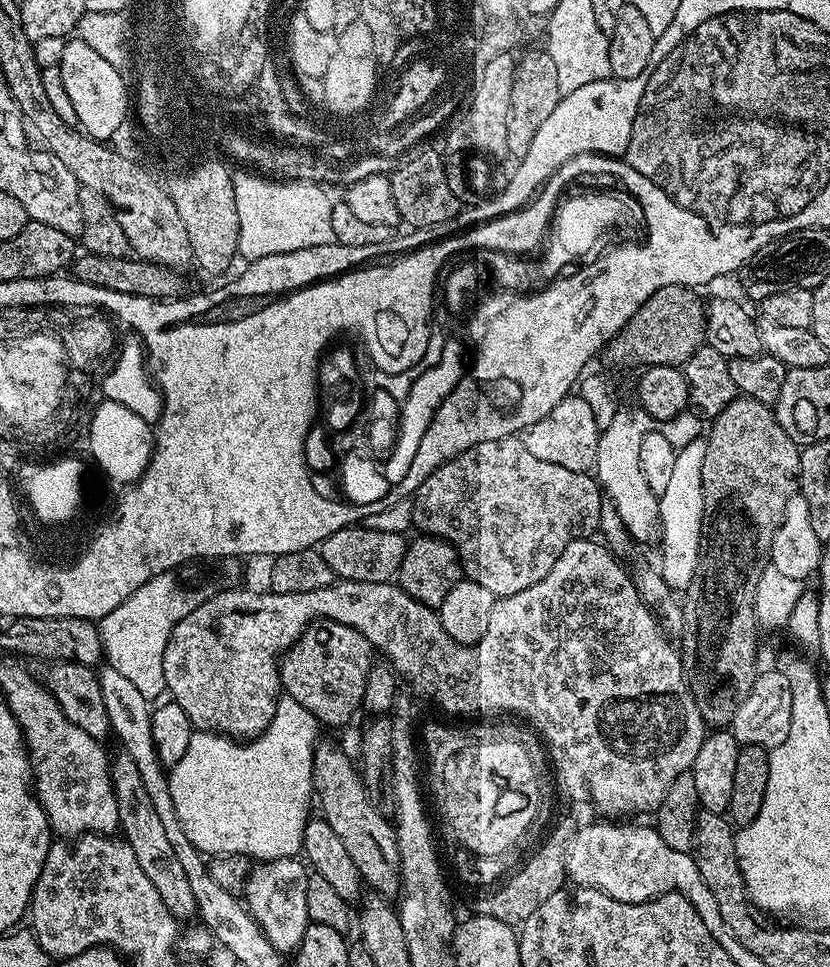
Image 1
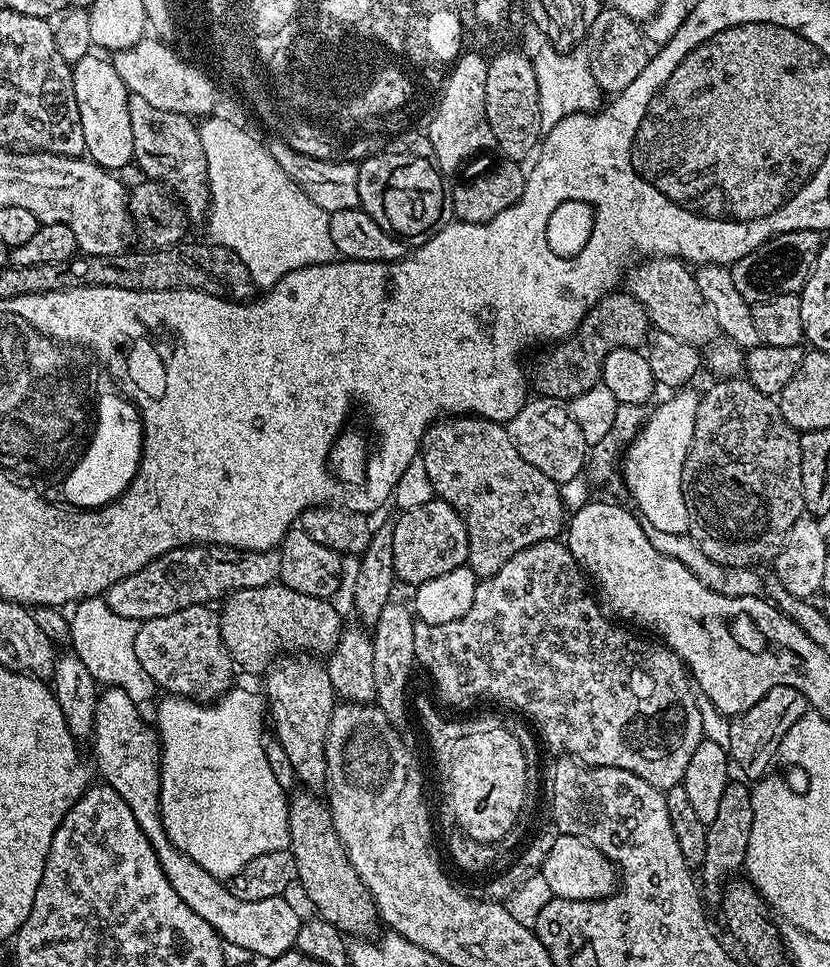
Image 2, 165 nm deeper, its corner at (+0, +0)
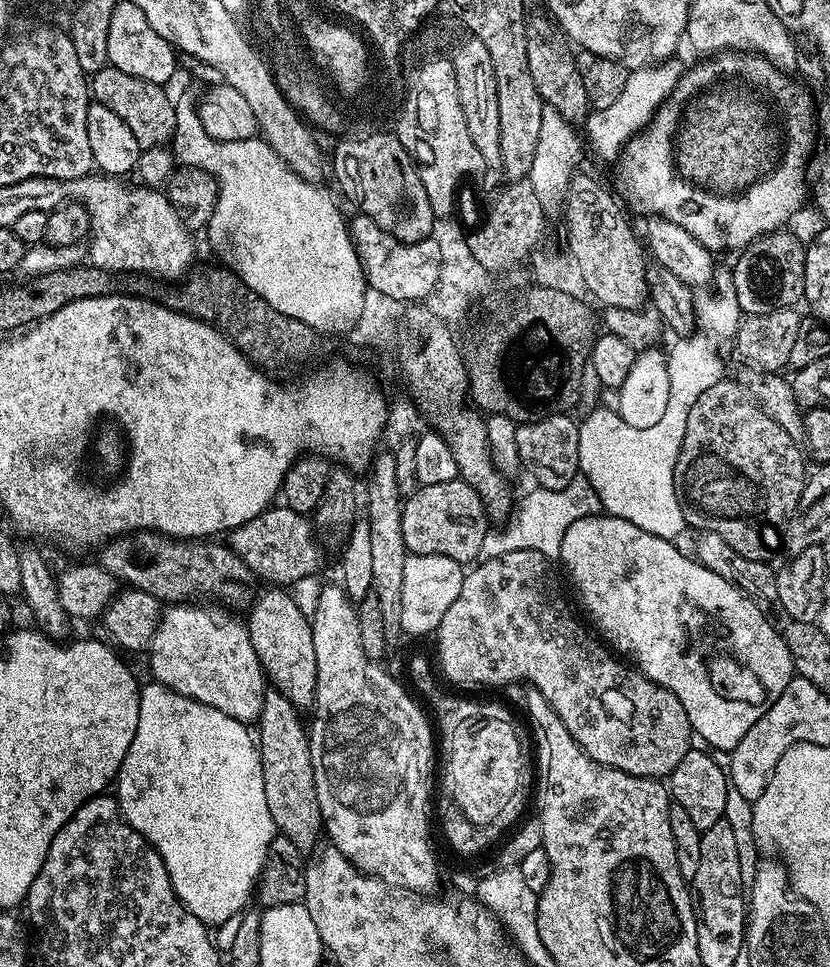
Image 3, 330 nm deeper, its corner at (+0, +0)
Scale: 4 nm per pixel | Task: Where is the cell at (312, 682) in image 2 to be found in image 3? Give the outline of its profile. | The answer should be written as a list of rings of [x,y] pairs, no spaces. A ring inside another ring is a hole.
[[[268,586],[265,589],[250,604],[252,613],[246,619],[250,642],[254,642],[267,683],[281,692],[297,710],[311,709],[315,705],[317,686],[312,623],[302,614],[299,603],[284,593],[287,591],[283,587]]]

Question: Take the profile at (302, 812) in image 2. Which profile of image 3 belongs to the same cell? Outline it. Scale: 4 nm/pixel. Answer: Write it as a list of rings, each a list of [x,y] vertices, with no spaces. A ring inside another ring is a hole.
[[[265,691],[262,714],[258,721],[258,747],[262,762],[262,786],[266,786],[266,806],[270,806],[270,818],[276,824],[276,831],[290,838],[290,842],[294,842],[302,854],[308,854],[308,851],[311,853],[321,843],[322,821],[314,786],[308,732],[300,716],[301,713],[281,692]]]

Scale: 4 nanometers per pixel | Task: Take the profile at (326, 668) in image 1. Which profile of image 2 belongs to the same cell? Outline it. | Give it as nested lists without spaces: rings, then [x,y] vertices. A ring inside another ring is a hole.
[[[282,583],[267,584],[266,586],[254,586],[254,590],[238,590],[237,592],[230,592],[223,597],[222,605],[224,609],[219,609],[218,615],[220,618],[220,633],[222,634],[224,645],[228,653],[232,655],[232,663],[237,669],[240,668],[244,672],[249,672],[252,676],[263,677],[268,669],[272,667],[274,661],[277,659],[278,653],[276,648],[296,648],[292,650],[302,650],[298,648],[305,648],[303,650],[308,654],[318,654],[316,652],[324,652],[323,654],[331,653],[332,649],[336,647],[336,643],[340,641],[340,634],[342,631],[342,617],[336,612],[335,606],[331,599],[323,600],[322,598],[310,598],[310,594],[298,594],[298,590],[290,590]]]

